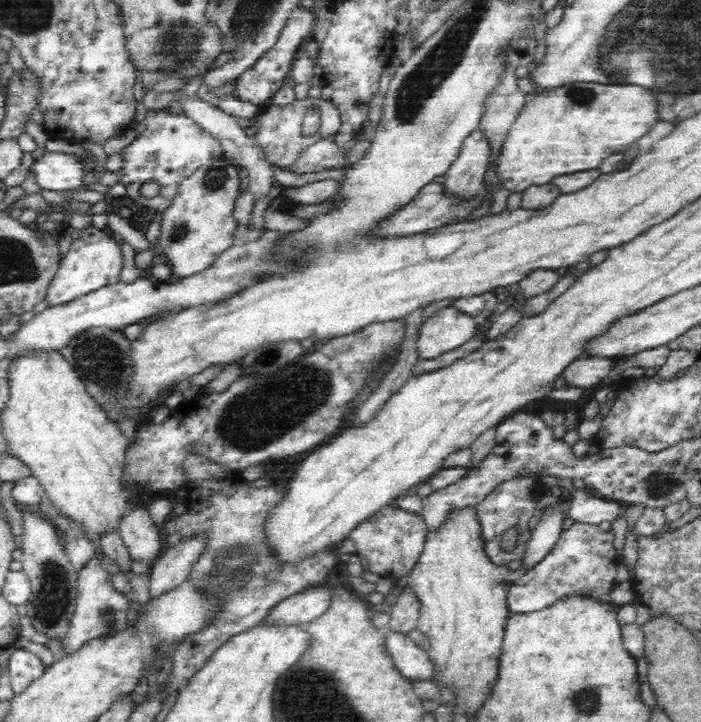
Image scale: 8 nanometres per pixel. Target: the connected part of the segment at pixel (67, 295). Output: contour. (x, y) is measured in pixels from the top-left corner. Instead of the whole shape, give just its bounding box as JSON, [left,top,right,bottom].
[45,227,124,305]

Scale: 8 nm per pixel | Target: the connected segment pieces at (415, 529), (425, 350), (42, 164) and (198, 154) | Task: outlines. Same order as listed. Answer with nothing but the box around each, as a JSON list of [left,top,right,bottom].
[[349,507,425,577],[417,305,473,358],[31,152,87,192],[116,109,225,211]]

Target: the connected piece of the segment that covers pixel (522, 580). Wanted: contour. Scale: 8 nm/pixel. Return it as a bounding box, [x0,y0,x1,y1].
[506,522,620,612]

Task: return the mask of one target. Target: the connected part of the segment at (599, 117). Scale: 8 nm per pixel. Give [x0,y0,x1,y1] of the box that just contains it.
[498,82,662,194]

